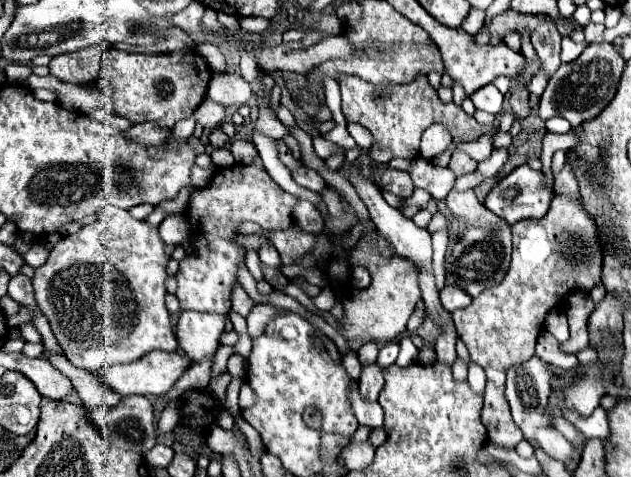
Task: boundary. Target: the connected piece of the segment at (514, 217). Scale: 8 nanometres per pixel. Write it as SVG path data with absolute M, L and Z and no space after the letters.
M527 165L517 167L515 171L511 171L507 177L503 177L485 197L483 205L493 211L495 215L499 215L501 219L505 219L509 225L521 221L521 219L539 219L549 211L549 203L551 203L551 191L545 185L543 173L541 171L533 171Z

